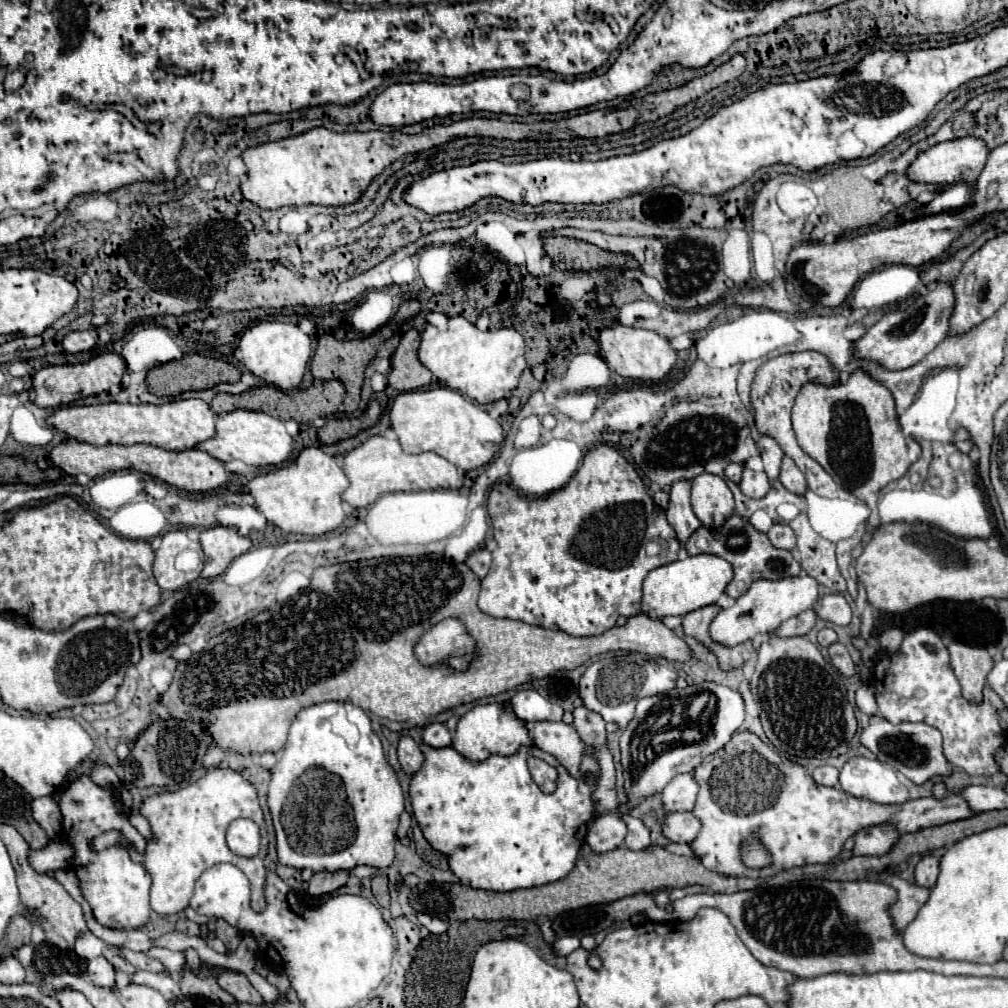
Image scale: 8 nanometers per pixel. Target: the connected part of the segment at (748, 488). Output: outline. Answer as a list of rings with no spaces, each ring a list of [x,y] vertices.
[[[743,470],[743,478],[739,482],[741,492],[749,498],[763,498],[769,492],[769,478],[765,472],[753,472],[753,470]]]

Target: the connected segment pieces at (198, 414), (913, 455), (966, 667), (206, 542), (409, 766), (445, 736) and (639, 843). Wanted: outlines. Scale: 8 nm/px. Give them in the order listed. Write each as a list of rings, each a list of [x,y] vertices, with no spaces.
[[[197,398],[171,400],[167,404],[93,404],[93,406],[61,406],[53,410],[47,424],[63,432],[67,438],[89,442],[93,446],[103,444],[155,444],[165,450],[187,450],[215,434],[217,416],[211,414],[209,404]]]
[[[863,368],[851,372],[845,382],[837,382],[831,386],[817,380],[805,382],[795,398],[793,430],[797,434],[799,446],[811,458],[815,458],[841,488],[847,488],[847,492],[861,498],[871,510],[877,508],[879,490],[889,482],[901,478],[909,470],[909,466],[921,456],[921,446],[911,436],[905,436],[899,426],[891,390],[883,382],[871,378]]]
[[[951,642],[949,654],[951,668],[963,688],[963,696],[971,702],[979,702],[987,674],[993,668],[993,658],[987,654],[985,648],[961,642]]]
[[[215,526],[207,528],[199,534],[203,552],[205,552],[205,568],[201,572],[203,578],[215,578],[223,574],[229,564],[245,554],[253,542],[247,536],[241,536],[237,528],[225,528],[225,526]]]
[[[403,736],[403,738],[399,740],[397,754],[399,754],[401,768],[403,768],[403,772],[407,772],[407,774],[415,774],[415,772],[421,768],[423,760],[425,760],[423,752],[419,750],[417,742],[415,742],[411,736]]]
[[[433,722],[431,726],[425,726],[425,730],[423,730],[423,742],[429,744],[429,746],[433,746],[433,748],[451,746],[451,732],[447,730],[445,724]]]
[[[627,814],[622,815],[628,829],[627,838],[625,838],[624,843],[631,848],[631,850],[643,850],[651,844],[649,840],[649,830],[645,828],[645,824],[641,820],[635,820]]]

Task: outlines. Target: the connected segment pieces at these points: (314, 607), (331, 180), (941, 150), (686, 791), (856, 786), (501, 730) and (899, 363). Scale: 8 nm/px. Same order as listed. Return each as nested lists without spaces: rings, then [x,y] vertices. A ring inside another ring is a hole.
[[[431,554],[431,556],[405,556],[405,558],[373,558],[373,560],[359,560],[359,562],[347,562],[347,564],[333,564],[333,566],[325,566],[325,568],[317,568],[309,588],[301,590],[297,596],[293,596],[289,602],[285,602],[285,606],[277,608],[277,610],[265,610],[261,614],[257,614],[255,618],[247,620],[243,626],[237,626],[233,630],[227,630],[219,636],[213,636],[207,646],[199,652],[193,654],[189,660],[179,662],[175,676],[173,676],[173,684],[169,686],[169,690],[163,694],[163,704],[169,708],[169,714],[181,720],[203,720],[209,724],[211,728],[211,736],[215,736],[215,744],[227,750],[237,750],[241,754],[253,754],[253,752],[277,752],[285,746],[287,742],[287,732],[289,726],[293,722],[293,718],[297,716],[297,712],[301,708],[307,708],[311,704],[319,704],[319,702],[327,702],[327,700],[339,700],[339,702],[353,702],[355,706],[363,708],[367,712],[367,716],[371,720],[377,720],[381,726],[387,726],[393,732],[401,732],[407,728],[415,728],[415,726],[423,726],[431,716],[437,716],[439,712],[445,710],[453,710],[461,704],[467,702],[475,702],[477,698],[485,698],[485,696],[495,696],[501,694],[505,690],[513,690],[525,682],[537,680],[537,678],[545,678],[551,676],[559,670],[573,670],[581,664],[585,664],[591,656],[603,654],[603,652],[615,652],[615,650],[625,650],[625,652],[641,652],[647,656],[661,656],[669,662],[689,662],[693,652],[691,648],[685,644],[683,638],[679,638],[671,628],[667,628],[661,620],[655,620],[651,616],[647,616],[645,612],[639,612],[635,616],[631,616],[627,620],[625,626],[615,626],[611,630],[607,630],[601,636],[587,636],[587,638],[577,638],[571,634],[565,634],[561,630],[545,630],[545,628],[537,628],[537,626],[529,626],[525,622],[517,622],[517,620],[497,620],[485,612],[481,612],[477,608],[477,584],[481,584],[481,580],[473,574],[473,570],[463,564],[463,562],[453,562],[447,560],[443,556]],[[455,616],[459,620],[463,620],[463,624],[467,626],[467,630],[471,632],[471,636],[477,640],[479,644],[479,654],[477,658],[471,662],[471,666],[465,672],[457,672],[453,668],[447,666],[435,666],[435,668],[425,668],[421,666],[415,656],[413,656],[413,644],[417,642],[417,638],[423,634],[423,630],[427,630],[429,626],[435,626],[437,622],[441,622],[443,618]]]
[[[629,106],[625,110],[591,110],[587,114],[563,118],[563,120],[541,120],[531,124],[521,122],[501,122],[497,118],[467,118],[451,124],[439,124],[425,128],[419,134],[395,132],[331,132],[327,128],[311,128],[303,134],[289,136],[277,142],[265,142],[247,148],[241,158],[247,166],[247,180],[241,182],[241,194],[249,202],[265,210],[277,210],[283,206],[345,206],[355,202],[363,190],[369,186],[371,178],[381,174],[385,166],[393,160],[409,154],[421,152],[431,146],[449,142],[459,136],[491,136],[509,140],[571,140],[571,138],[597,138],[613,132],[623,132],[639,122],[639,112]]]
[[[963,136],[955,138],[943,144],[935,144],[927,152],[921,152],[917,160],[911,164],[907,174],[915,182],[925,182],[925,184],[955,184],[955,182],[975,182],[985,168],[985,162],[989,158],[989,148],[987,142],[975,136]]]
[[[693,772],[677,774],[663,790],[663,808],[665,808],[665,812],[693,810],[697,790],[699,790],[699,784],[697,784]]]
[[[851,758],[841,768],[839,784],[847,794],[877,804],[901,804],[909,800],[907,782],[901,780],[897,770],[879,760]]]
[[[511,702],[505,704],[483,704],[475,706],[457,724],[453,748],[467,756],[469,760],[485,760],[489,754],[501,754],[501,756],[511,756],[515,754],[521,746],[535,746],[529,728],[525,720],[521,720],[515,712]]]
[[[937,282],[925,296],[925,302],[913,302],[907,310],[885,314],[875,326],[871,326],[855,344],[855,354],[861,358],[877,360],[889,370],[903,370],[923,360],[947,334],[949,320],[955,308],[955,292],[951,282]]]

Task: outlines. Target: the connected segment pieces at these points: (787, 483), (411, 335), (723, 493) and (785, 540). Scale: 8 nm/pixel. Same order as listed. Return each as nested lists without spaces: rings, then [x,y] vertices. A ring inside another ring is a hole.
[[[789,456],[783,458],[779,480],[781,480],[781,484],[783,484],[789,492],[805,494],[805,490],[807,490],[807,482],[805,482],[803,472],[799,472],[799,468],[795,466],[795,462],[793,462]]]
[[[415,328],[407,330],[393,354],[391,372],[387,378],[389,378],[389,386],[399,392],[417,390],[433,382],[433,374],[417,358],[419,340],[421,338]]]
[[[699,474],[691,480],[691,504],[701,524],[711,528],[719,528],[735,508],[727,482],[715,474]]]
[[[773,524],[767,536],[771,544],[775,544],[775,548],[787,548],[787,550],[795,548],[795,532],[791,530],[789,524]]]

